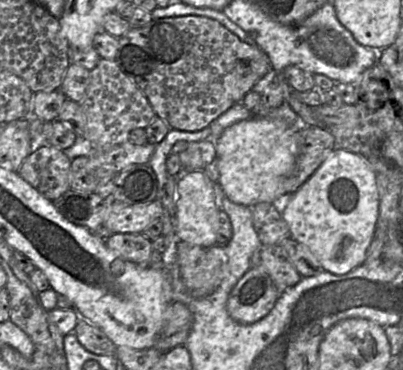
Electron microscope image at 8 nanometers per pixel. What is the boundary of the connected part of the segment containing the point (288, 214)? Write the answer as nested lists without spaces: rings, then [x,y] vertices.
[[[334,148],[324,157],[314,174],[284,202],[281,216],[289,227],[289,236],[306,246],[321,264],[323,270],[344,275],[364,263],[366,252],[373,239],[379,216],[377,174],[369,163],[357,154]]]

